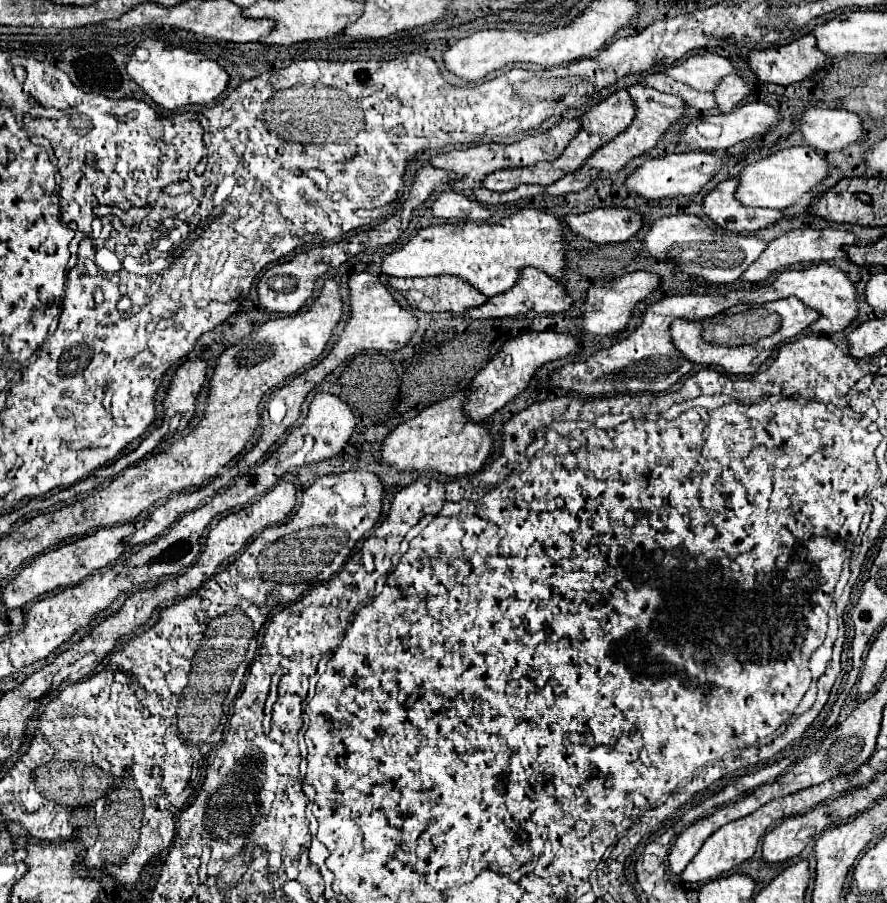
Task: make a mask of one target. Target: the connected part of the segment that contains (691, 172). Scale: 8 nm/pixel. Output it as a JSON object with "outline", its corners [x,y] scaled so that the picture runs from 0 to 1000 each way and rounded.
{"outline":[[[777,167],[777,169],[768,169],[768,172],[750,172],[750,174],[743,174],[743,176],[732,176],[725,185],[716,187],[716,192],[705,200],[705,205],[727,220],[786,216],[806,196],[806,192],[813,187],[813,183],[815,183],[815,178],[811,174],[806,174],[802,169],[793,169],[793,167]]]}

